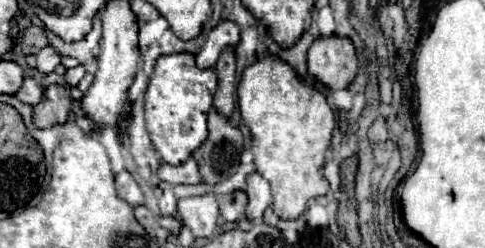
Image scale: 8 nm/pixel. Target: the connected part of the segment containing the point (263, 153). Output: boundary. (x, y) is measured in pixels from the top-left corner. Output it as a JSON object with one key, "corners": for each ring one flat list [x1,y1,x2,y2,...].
{"corners":[[265,54,243,70,237,94,241,116,253,136,251,150,257,172,271,184,277,216,293,220,311,198,329,190,329,182,323,178,323,164,335,128,335,114,325,94,305,84,295,68,275,54]]}

